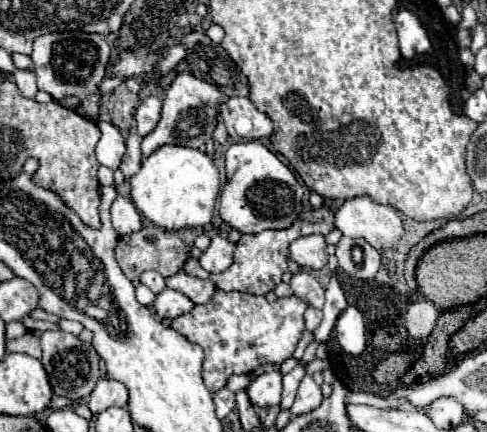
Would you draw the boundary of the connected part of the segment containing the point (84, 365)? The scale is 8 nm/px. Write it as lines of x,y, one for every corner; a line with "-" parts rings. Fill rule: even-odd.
50,329
42,333
42,365
50,377
50,385
54,395
62,395
74,401
86,401
94,391
100,375
98,375
98,355
90,343
80,341
72,333
64,333
60,329

